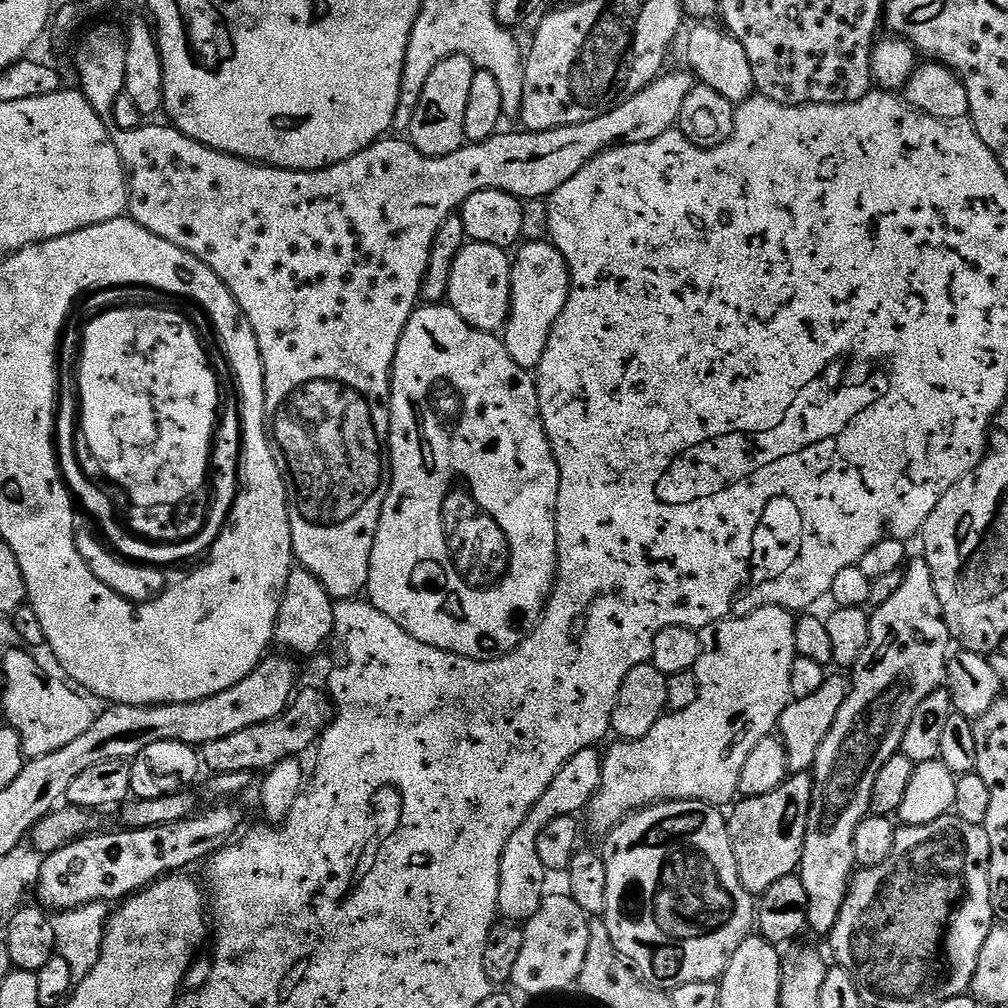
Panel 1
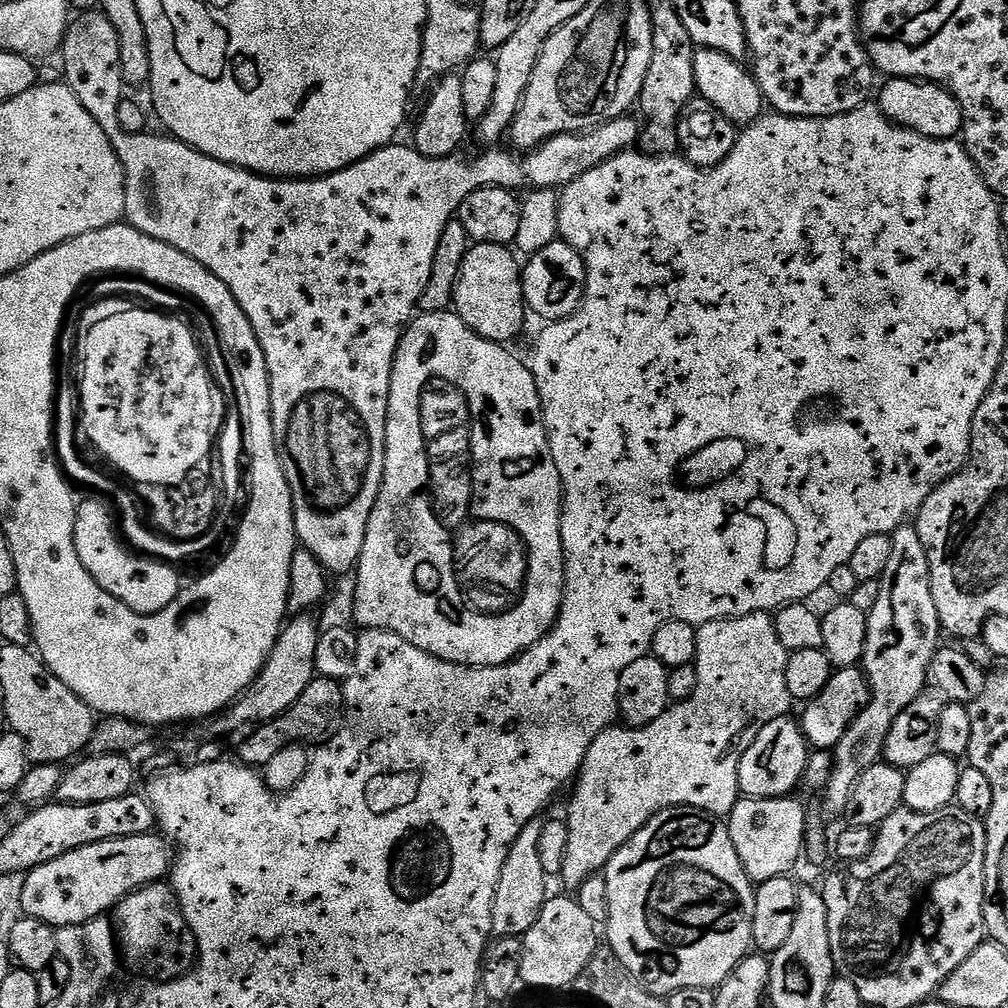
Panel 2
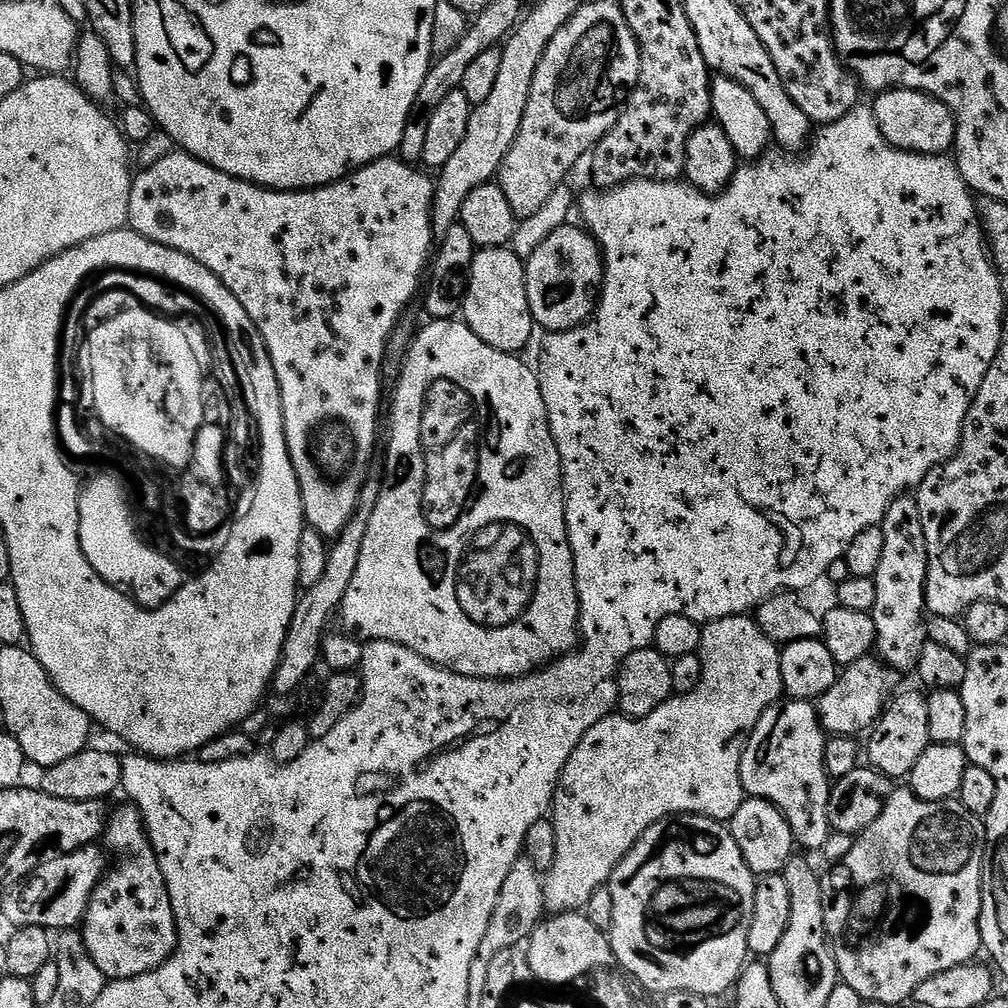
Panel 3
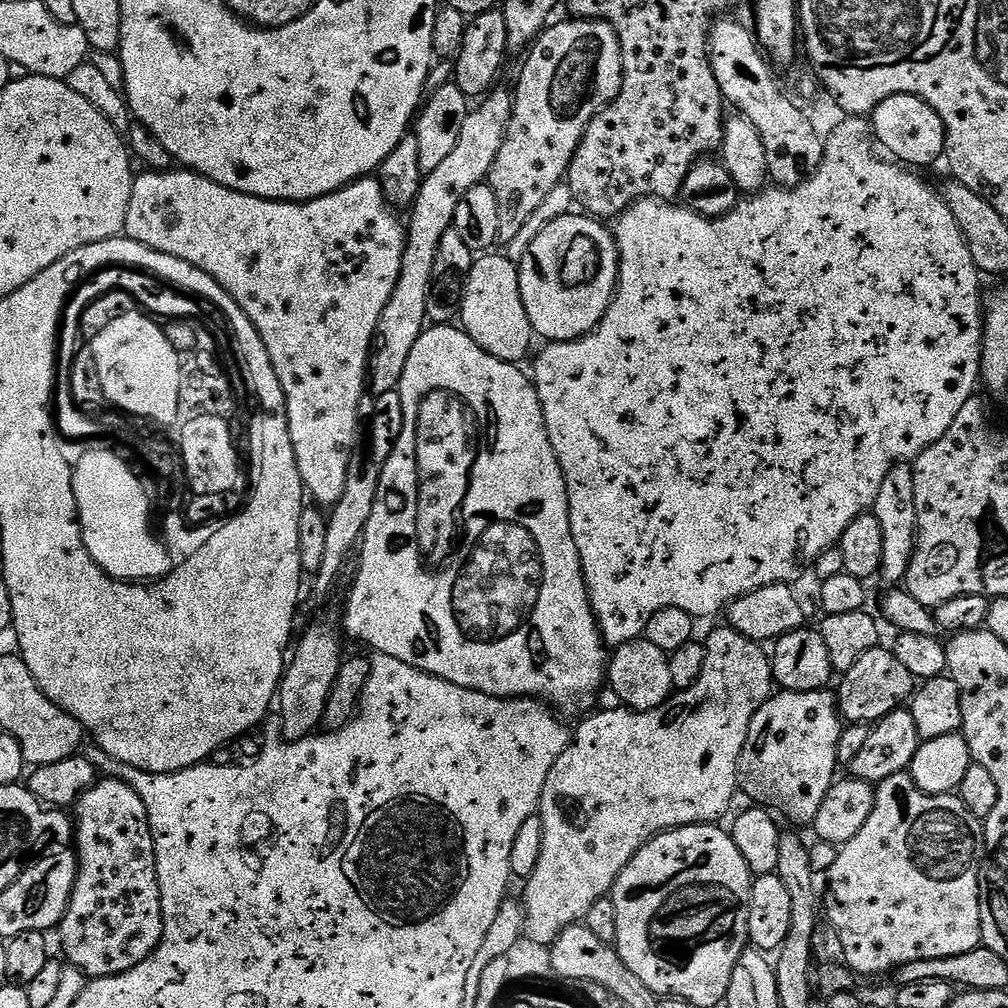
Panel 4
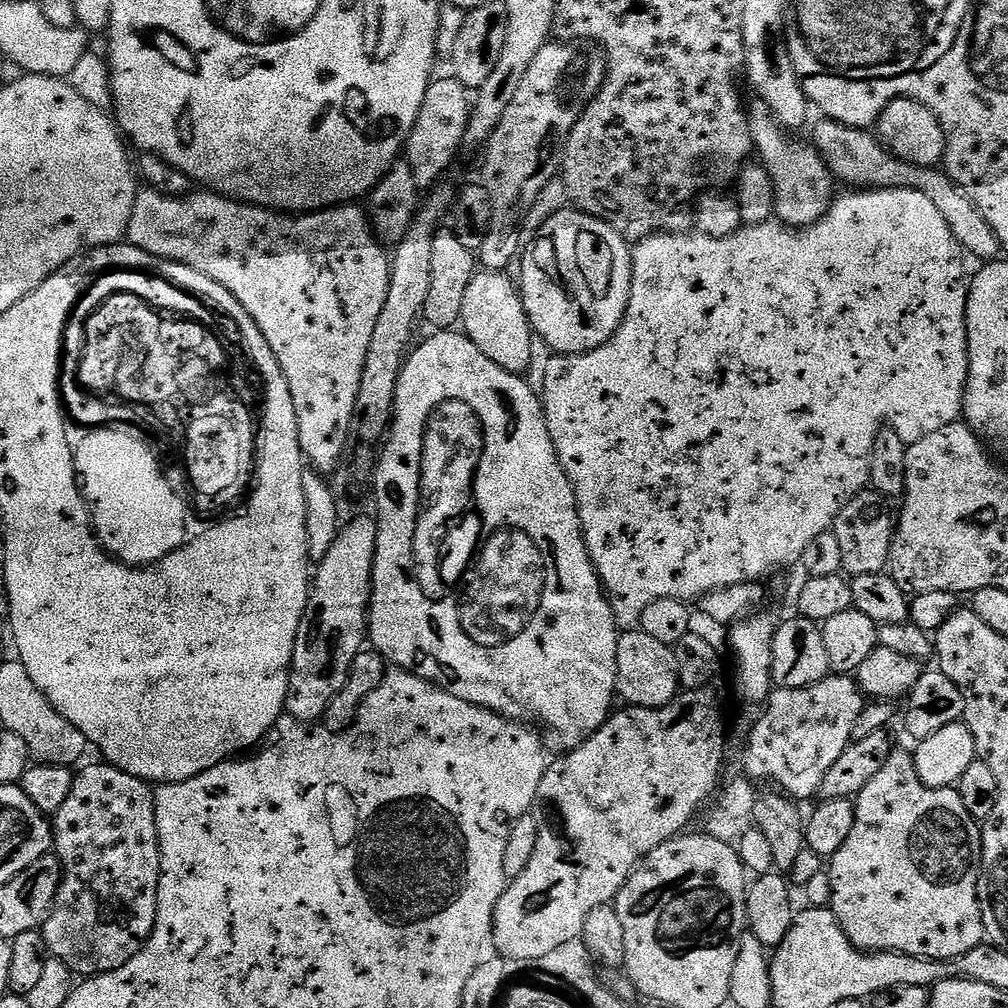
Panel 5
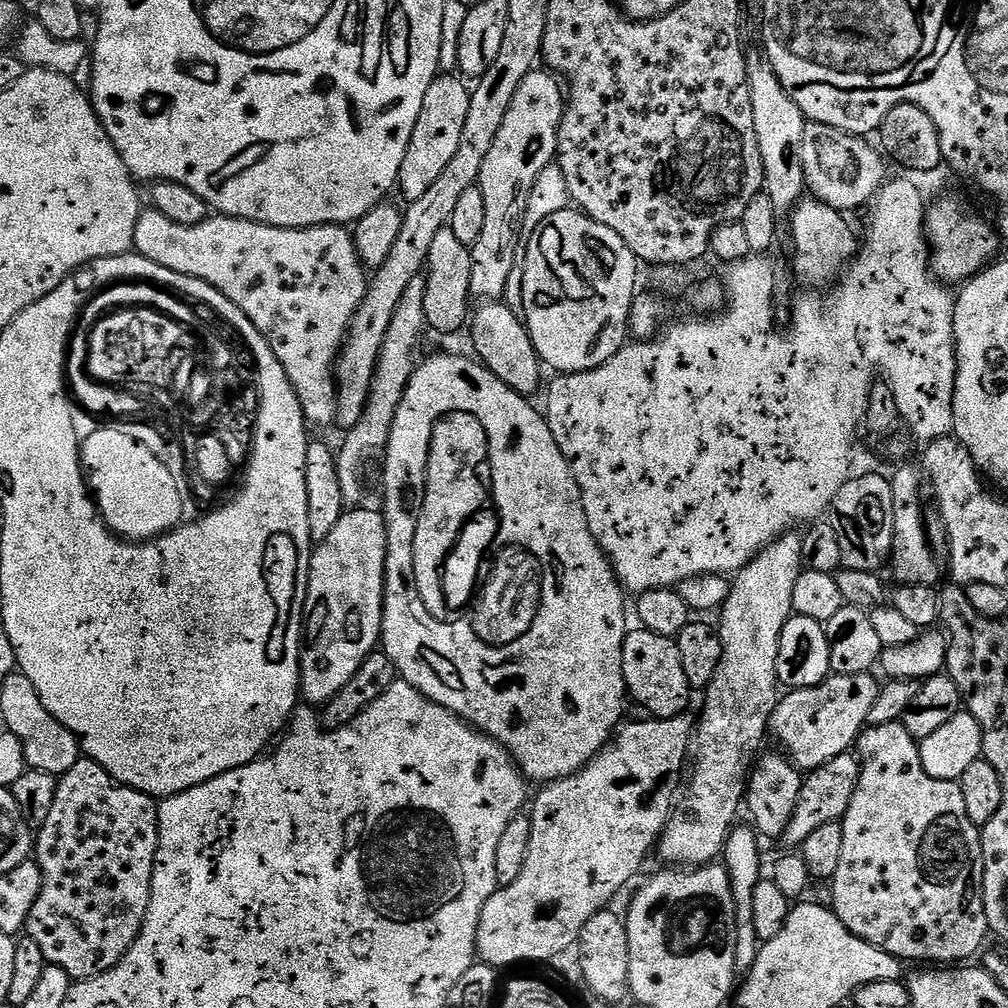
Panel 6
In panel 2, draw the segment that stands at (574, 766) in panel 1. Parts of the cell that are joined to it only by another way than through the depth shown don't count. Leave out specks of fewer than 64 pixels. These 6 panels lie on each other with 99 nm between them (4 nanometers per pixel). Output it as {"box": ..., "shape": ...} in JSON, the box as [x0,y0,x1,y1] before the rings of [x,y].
{"box":[491,817,550,939],"shape":[[[536,817],[522,828],[513,846],[510,848],[506,862],[503,864],[502,878],[499,880],[495,894],[494,910],[491,916],[492,936],[495,939],[517,939],[523,937],[538,920],[542,906],[548,899],[546,890],[550,884],[549,877],[542,869],[539,860],[538,843],[544,820]]]}

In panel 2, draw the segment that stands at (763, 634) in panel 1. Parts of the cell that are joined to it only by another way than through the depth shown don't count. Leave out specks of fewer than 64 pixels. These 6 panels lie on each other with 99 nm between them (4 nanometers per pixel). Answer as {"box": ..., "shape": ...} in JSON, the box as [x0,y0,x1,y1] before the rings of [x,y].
{"box":[560,612,794,889],"shape":[[[752,612],[748,616],[735,616],[732,620],[715,620],[697,627],[698,650],[696,673],[698,686],[688,700],[673,703],[654,722],[641,728],[613,726],[598,734],[586,750],[572,801],[568,804],[570,843],[566,848],[566,862],[560,876],[572,887],[579,889],[589,878],[603,873],[610,858],[650,818],[667,808],[695,808],[707,815],[724,818],[732,811],[742,793],[738,782],[738,766],[742,754],[750,750],[750,742],[758,738],[762,726],[782,718],[793,710],[794,701],[786,690],[786,666],[790,653],[778,638],[775,619],[767,612]]]}

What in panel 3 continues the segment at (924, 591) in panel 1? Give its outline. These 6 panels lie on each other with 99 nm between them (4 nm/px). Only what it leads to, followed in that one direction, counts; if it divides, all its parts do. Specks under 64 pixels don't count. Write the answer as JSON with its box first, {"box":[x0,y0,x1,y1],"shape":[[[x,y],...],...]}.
{"box":[871,494,929,670],"shape":[[[905,494],[894,498],[879,527],[882,530],[882,562],[878,562],[874,577],[878,598],[874,598],[871,610],[876,631],[875,651],[879,659],[893,669],[912,670],[920,661],[922,646],[929,639],[924,602],[928,547],[915,495]]]}

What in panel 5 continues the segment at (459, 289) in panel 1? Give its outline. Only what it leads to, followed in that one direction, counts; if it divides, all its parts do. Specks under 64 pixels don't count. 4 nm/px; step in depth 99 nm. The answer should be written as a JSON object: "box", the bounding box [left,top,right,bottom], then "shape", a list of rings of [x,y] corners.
{"box":[460,271,534,374],"shape":[[[477,271],[470,286],[466,286],[466,298],[462,302],[460,319],[463,335],[469,336],[474,346],[478,346],[478,350],[482,350],[486,358],[490,358],[490,362],[498,362],[502,370],[517,374],[527,373],[527,368],[532,364],[534,333],[517,281],[513,277],[511,280],[504,272]]]}

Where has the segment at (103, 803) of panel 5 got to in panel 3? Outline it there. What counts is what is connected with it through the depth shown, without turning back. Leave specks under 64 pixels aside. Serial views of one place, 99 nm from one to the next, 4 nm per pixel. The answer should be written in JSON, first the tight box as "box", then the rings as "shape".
{"box":[82,802,176,982],"shape":[[[124,802],[117,812],[113,811],[109,815],[106,825],[107,840],[109,844],[107,847],[109,849],[112,847],[118,855],[124,856],[124,861],[117,868],[115,865],[94,890],[88,903],[88,910],[84,915],[82,935],[88,953],[98,965],[98,970],[102,970],[105,981],[111,982],[138,978],[166,963],[176,951],[176,919],[168,887],[162,878],[160,858],[152,848],[148,832],[144,829],[144,819],[135,804]]]}

